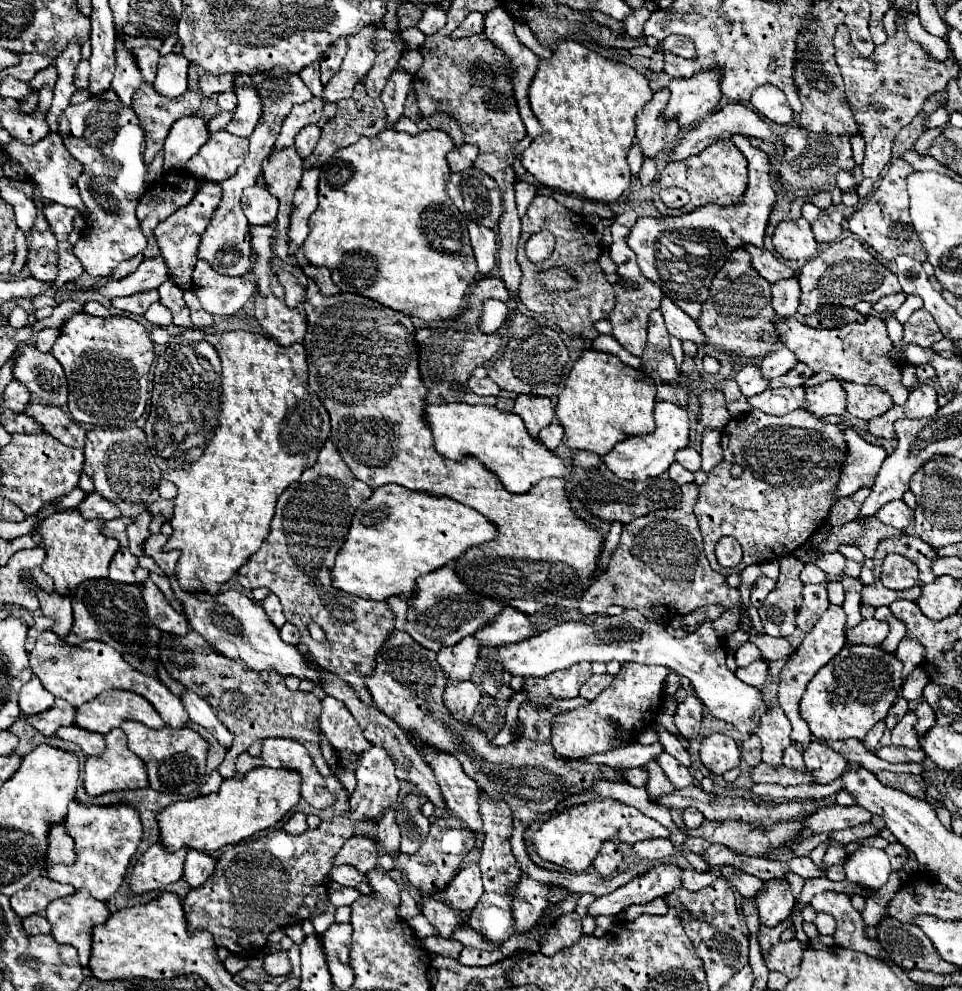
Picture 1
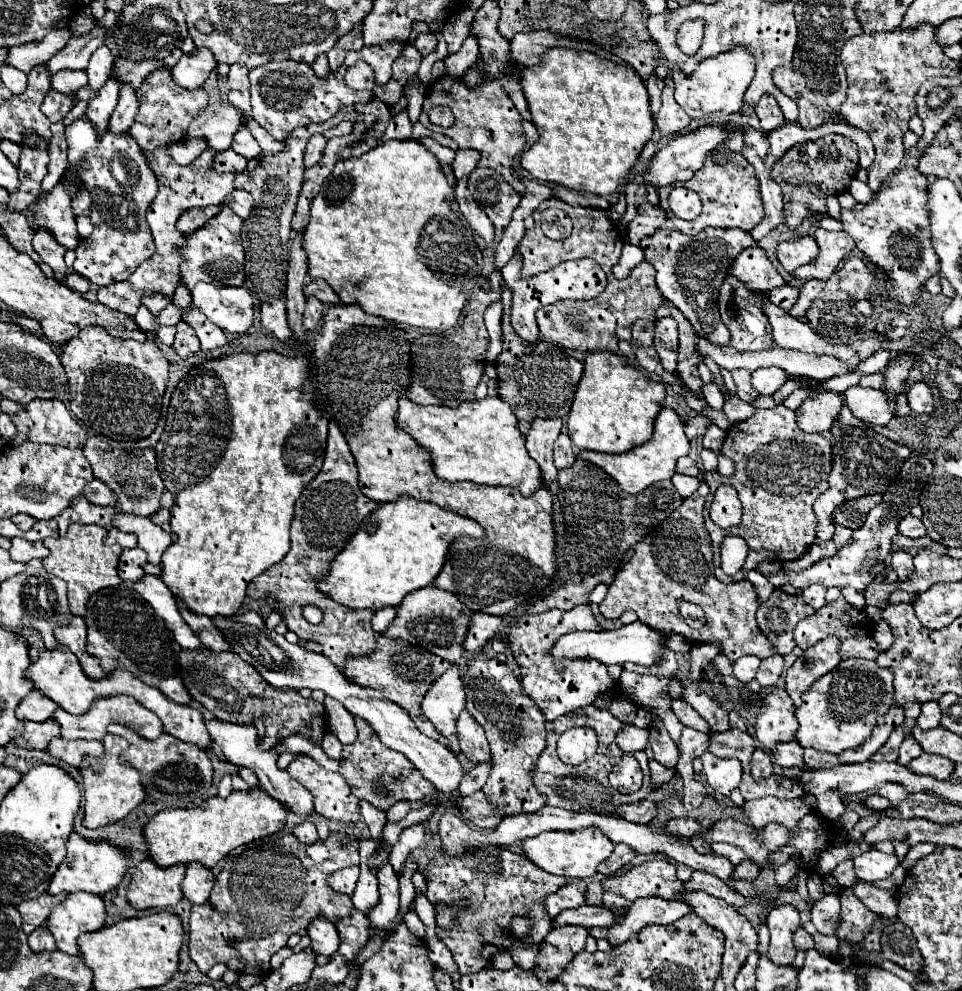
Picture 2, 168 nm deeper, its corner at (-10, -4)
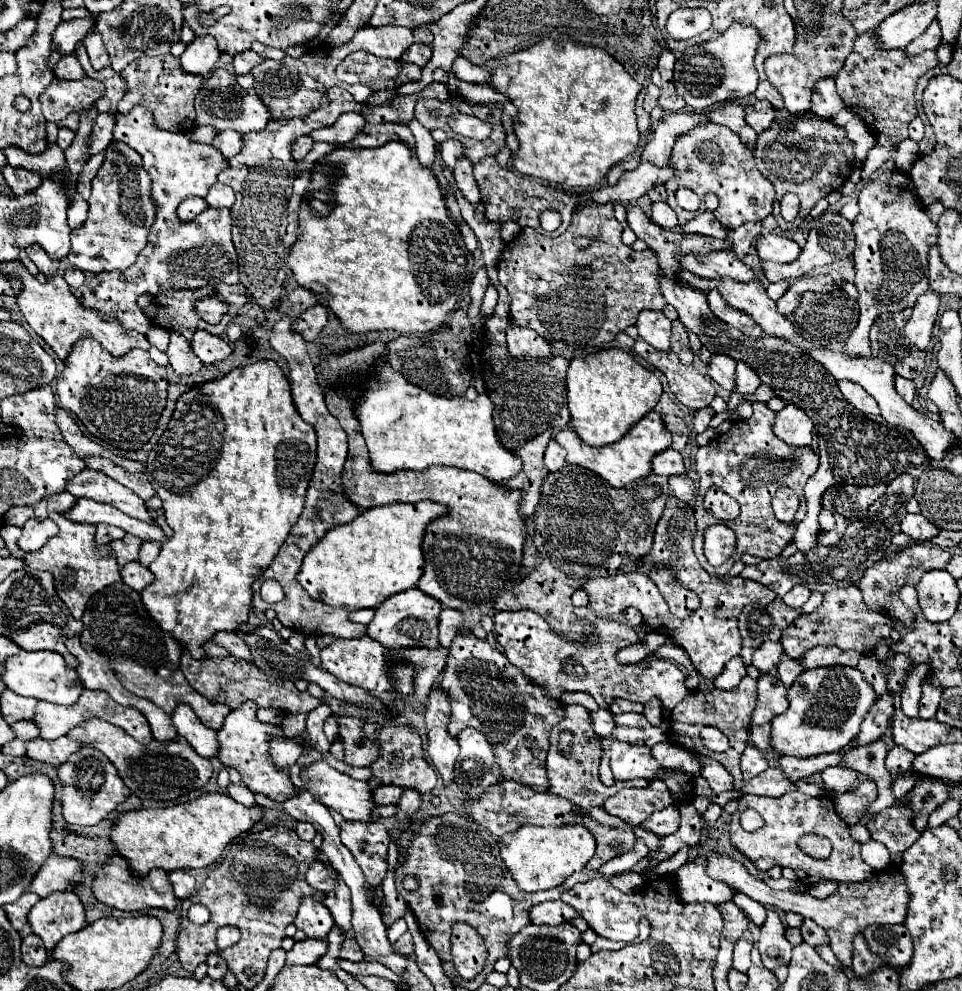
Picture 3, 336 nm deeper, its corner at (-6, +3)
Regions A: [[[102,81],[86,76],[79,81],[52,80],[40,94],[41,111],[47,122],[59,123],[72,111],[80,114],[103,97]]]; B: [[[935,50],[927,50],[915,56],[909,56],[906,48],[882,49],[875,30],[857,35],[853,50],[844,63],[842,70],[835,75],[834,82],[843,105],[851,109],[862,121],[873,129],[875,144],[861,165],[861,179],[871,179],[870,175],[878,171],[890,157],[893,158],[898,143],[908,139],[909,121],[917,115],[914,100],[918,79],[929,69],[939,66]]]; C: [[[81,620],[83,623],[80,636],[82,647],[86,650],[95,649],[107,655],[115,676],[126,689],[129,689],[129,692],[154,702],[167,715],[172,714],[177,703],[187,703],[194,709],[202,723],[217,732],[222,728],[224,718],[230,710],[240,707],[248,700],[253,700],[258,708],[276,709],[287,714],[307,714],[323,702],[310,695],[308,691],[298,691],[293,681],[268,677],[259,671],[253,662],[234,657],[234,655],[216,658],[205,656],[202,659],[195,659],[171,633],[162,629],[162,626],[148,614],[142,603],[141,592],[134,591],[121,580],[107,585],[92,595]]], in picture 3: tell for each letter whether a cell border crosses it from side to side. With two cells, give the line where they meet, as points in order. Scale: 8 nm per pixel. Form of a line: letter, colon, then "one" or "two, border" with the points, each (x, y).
A: one
B: one
C: two, border (183, 648), (179, 656), (178, 666), (189, 686), (208, 700), (223, 703), (231, 709)

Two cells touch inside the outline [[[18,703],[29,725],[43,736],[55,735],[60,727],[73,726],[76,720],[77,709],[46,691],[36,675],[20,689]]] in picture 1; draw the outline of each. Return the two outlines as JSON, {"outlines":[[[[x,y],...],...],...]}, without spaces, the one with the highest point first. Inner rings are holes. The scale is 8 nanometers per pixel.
{"outlines":[[[[33,675],[30,681],[20,689],[18,698],[21,713],[27,717],[49,710],[54,706],[55,701],[56,697],[46,691],[36,675]]],[[[56,698],[54,706],[49,710],[32,714],[27,717],[27,722],[43,736],[52,736],[60,727],[73,726],[76,720],[77,709],[74,709],[67,700]]]]}

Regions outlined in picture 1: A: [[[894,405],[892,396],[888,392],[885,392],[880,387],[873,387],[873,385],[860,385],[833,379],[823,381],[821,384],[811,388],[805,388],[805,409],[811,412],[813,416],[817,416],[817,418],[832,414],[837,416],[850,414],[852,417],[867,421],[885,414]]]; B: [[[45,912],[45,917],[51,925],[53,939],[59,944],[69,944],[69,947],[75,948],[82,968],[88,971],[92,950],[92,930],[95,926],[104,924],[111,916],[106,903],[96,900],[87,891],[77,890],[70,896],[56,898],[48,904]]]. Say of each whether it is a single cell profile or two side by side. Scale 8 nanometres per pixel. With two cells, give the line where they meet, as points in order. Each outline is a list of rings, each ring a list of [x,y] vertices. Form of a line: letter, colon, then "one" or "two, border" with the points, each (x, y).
A: two, border (843, 382), (842, 387), (846, 396), (844, 410), (846, 413)
B: one

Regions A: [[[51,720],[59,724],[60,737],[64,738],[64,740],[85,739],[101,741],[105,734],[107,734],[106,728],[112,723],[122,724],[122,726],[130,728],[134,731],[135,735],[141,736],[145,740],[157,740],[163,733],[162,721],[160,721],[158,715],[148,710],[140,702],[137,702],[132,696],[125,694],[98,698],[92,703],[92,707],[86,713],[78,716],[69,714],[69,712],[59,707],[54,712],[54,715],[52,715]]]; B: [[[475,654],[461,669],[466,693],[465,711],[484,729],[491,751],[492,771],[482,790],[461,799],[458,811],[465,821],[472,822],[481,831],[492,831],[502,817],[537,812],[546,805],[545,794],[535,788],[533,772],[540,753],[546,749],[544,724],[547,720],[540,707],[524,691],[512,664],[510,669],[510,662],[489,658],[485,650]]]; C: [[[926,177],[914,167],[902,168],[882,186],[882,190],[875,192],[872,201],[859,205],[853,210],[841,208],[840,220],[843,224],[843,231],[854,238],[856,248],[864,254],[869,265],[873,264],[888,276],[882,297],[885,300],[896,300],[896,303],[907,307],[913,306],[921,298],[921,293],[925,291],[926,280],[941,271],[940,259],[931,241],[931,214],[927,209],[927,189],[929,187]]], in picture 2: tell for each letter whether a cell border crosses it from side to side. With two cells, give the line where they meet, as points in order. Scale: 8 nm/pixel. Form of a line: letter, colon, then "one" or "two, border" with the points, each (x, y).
A: one
B: two, border (482, 789), (486, 799), (503, 816)
C: one

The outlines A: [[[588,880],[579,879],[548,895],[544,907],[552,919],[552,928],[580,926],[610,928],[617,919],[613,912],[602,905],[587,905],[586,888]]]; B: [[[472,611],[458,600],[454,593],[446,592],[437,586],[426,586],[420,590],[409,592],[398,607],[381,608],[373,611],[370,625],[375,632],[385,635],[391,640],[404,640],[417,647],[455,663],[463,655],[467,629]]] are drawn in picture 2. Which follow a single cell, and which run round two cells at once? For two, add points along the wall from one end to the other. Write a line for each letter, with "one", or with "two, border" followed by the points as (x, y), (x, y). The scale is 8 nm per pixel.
A: two, border (586, 905), (562, 909), (552, 919)
B: two, border (396, 607), (393, 619), (380, 632)

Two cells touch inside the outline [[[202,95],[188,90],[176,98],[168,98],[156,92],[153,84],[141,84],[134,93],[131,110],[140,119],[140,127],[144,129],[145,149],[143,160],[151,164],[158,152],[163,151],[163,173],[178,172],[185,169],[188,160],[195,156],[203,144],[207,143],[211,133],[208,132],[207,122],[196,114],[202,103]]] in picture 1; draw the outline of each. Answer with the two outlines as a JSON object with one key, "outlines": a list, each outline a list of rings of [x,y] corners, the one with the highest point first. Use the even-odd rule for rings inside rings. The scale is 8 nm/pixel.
{"outlines":[[[[141,84],[134,93],[131,101],[131,110],[137,114],[137,119],[140,119],[140,127],[144,129],[145,149],[143,152],[143,160],[145,164],[151,164],[152,159],[156,157],[158,152],[163,151],[164,141],[170,133],[170,127],[176,120],[188,116],[195,116],[200,109],[202,103],[202,95],[188,90],[177,96],[176,98],[168,98],[156,92],[153,84]]],[[[197,115],[176,120],[163,145],[163,173],[185,169],[188,160],[200,151],[210,136],[207,122]]]]}

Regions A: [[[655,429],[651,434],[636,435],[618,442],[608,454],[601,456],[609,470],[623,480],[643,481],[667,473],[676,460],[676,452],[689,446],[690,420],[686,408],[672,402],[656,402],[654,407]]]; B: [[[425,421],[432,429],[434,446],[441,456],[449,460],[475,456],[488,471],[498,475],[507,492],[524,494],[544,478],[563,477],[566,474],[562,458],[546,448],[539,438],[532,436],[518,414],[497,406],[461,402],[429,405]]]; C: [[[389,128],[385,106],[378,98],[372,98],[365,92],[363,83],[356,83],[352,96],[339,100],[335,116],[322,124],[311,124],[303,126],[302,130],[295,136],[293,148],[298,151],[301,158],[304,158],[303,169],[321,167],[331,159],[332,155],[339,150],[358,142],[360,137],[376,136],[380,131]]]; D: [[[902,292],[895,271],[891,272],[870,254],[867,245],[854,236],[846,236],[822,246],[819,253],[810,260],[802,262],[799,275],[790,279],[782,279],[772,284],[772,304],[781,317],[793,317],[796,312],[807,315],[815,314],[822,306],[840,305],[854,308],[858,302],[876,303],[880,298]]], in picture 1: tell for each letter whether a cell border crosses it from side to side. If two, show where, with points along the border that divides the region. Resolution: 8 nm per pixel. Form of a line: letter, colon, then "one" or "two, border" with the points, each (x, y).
A: one
B: one
C: two, border (321, 124), (320, 135), (315, 146), (304, 159)
D: two, border (797, 277), (800, 288), (797, 311)

